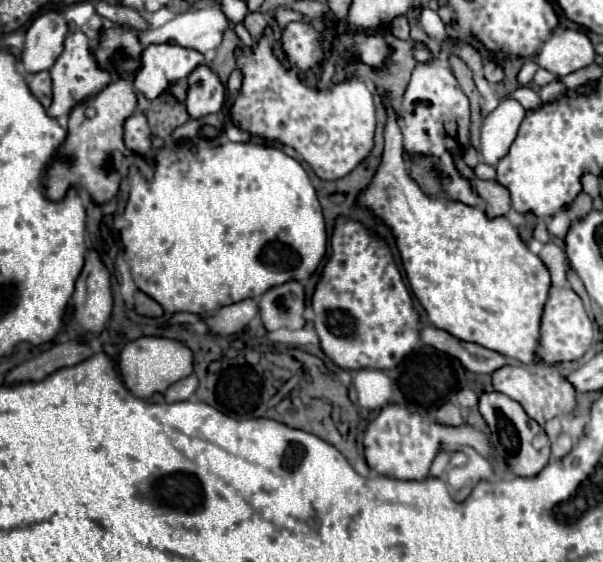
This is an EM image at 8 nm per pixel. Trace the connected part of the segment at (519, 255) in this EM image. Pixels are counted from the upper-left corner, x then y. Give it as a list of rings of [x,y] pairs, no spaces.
[[[388,95],[382,97],[386,121],[384,121],[384,155],[376,171],[374,181],[360,195],[360,203],[370,207],[394,233],[404,269],[414,295],[420,299],[428,313],[428,319],[438,327],[454,335],[456,339],[478,343],[486,349],[498,351],[504,357],[516,359],[522,365],[534,365],[534,355],[540,341],[542,309],[552,289],[550,271],[544,261],[532,253],[520,233],[512,227],[508,217],[488,217],[484,209],[470,207],[450,199],[426,197],[420,187],[408,177],[406,163],[402,159],[402,133],[398,117],[390,105]]]

